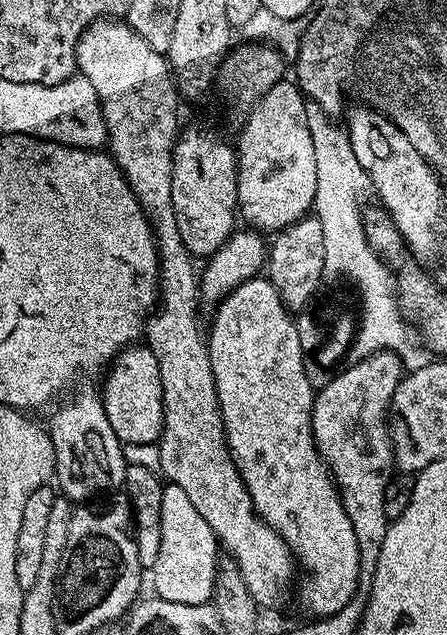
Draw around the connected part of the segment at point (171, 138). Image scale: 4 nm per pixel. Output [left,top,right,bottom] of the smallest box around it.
[76,16,298,607]

